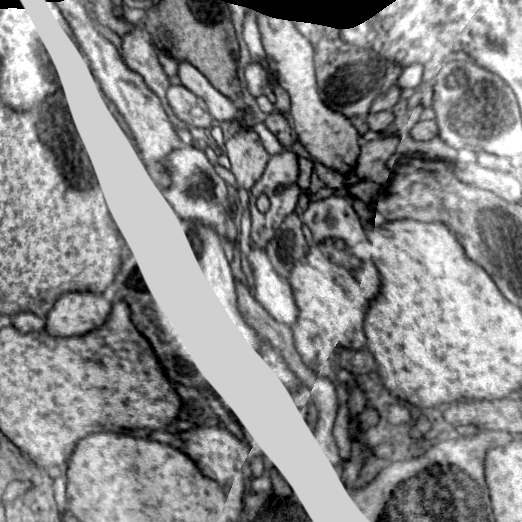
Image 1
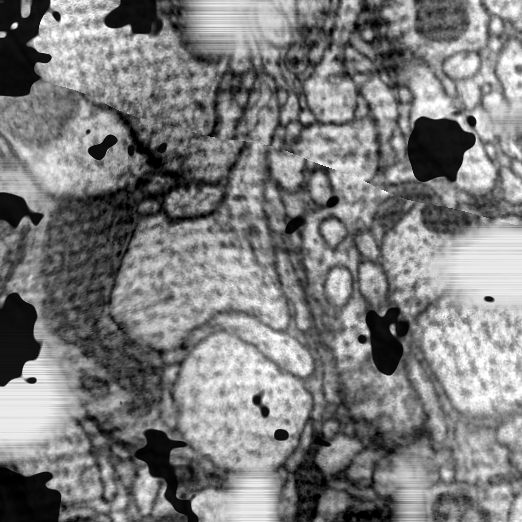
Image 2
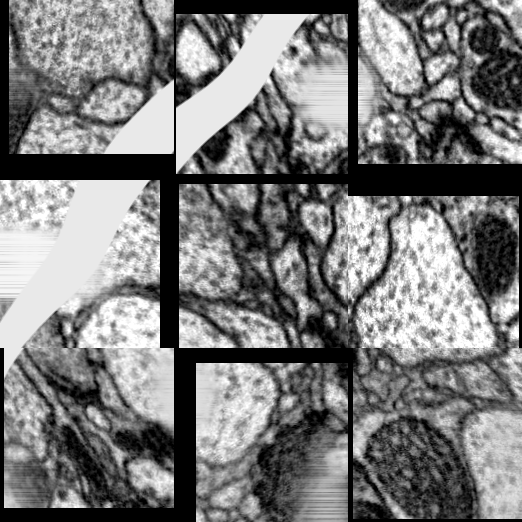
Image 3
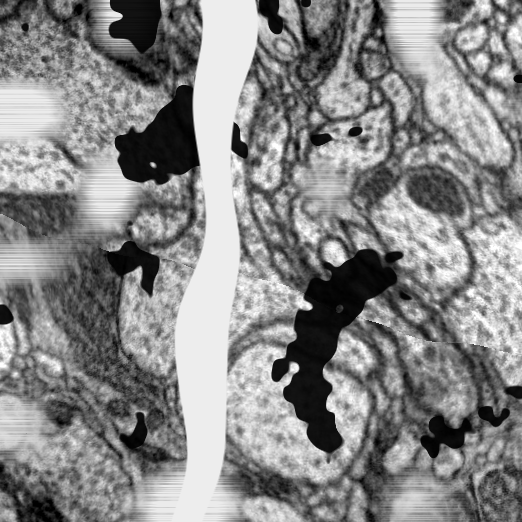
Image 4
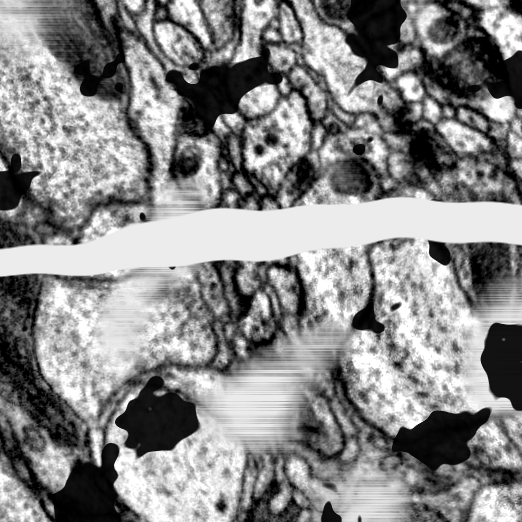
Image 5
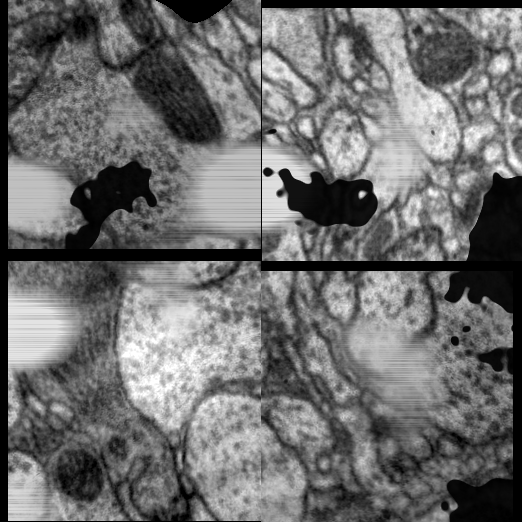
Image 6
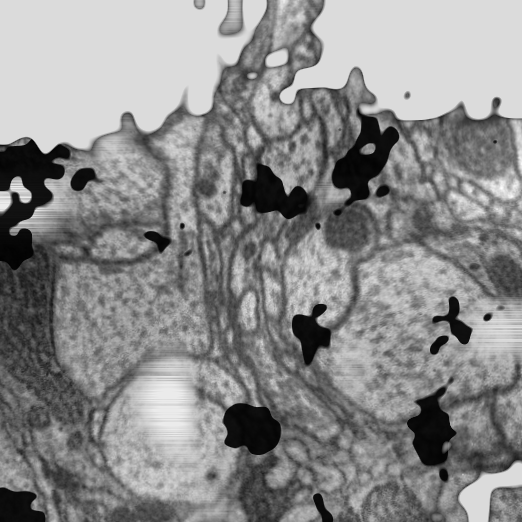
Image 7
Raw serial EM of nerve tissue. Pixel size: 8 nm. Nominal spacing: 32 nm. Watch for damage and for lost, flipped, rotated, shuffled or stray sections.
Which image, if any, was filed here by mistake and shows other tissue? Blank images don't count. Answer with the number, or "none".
none

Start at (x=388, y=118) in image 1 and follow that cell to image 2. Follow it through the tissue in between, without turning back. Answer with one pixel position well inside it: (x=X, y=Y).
(x=468, y=92)

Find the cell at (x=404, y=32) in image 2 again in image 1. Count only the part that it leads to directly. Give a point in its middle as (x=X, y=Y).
(x=353, y=80)

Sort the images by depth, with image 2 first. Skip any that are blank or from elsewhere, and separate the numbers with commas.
2, 4, 7, 5, 3, 6, 1

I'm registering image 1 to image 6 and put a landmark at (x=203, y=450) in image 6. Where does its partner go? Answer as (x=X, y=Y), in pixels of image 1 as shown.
(x=90, y=487)

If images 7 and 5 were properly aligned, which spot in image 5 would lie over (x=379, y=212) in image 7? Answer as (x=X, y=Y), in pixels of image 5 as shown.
(x=379, y=158)

